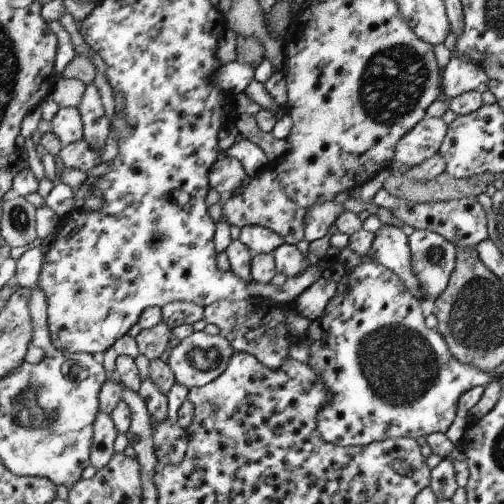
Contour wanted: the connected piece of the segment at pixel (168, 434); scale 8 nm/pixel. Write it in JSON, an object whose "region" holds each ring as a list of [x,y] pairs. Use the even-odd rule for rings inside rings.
{"region":[[[168,418],[157,425],[153,424],[153,443],[160,464],[182,463],[187,451],[187,442],[187,432]]]}

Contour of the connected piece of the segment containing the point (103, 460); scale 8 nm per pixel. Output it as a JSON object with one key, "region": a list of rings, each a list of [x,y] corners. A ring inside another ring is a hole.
{"region":[[[99,411],[95,420],[95,434],[93,448],[91,452],[91,465],[100,470],[111,462],[116,456],[115,440],[119,436],[119,431],[112,424],[113,417],[109,414]]]}

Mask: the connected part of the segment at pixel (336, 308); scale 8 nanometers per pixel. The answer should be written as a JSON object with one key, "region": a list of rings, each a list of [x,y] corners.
{"region":[[[362,262],[358,266],[355,266],[346,280],[349,287],[346,288],[344,293],[336,293],[332,297],[322,316],[318,319],[312,320],[310,326],[303,332],[301,337],[302,344],[310,350],[310,358],[307,361],[309,365],[314,369],[315,373],[321,377],[324,382],[324,386],[329,392],[331,399],[323,404],[322,410],[318,414],[320,418],[320,436],[324,436],[324,440],[332,442],[332,444],[344,444],[344,446],[364,446],[367,444],[385,441],[388,439],[410,438],[417,439],[420,436],[427,437],[432,433],[442,433],[450,428],[450,425],[454,422],[454,419],[458,416],[457,406],[459,398],[468,389],[477,386],[486,386],[491,380],[498,380],[498,377],[492,378],[492,373],[481,371],[479,368],[462,364],[459,360],[456,360],[449,351],[448,345],[445,343],[444,337],[436,330],[431,329],[424,323],[424,312],[420,307],[420,300],[418,300],[403,283],[403,280],[392,272],[389,268],[376,262]]]}

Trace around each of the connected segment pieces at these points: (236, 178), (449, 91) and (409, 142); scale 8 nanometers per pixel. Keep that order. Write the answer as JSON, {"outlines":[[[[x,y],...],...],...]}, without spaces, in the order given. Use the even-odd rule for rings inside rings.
{"outlines":[[[[224,157],[212,166],[208,180],[216,192],[231,196],[246,182],[248,175],[242,163],[234,157]]],[[[452,56],[442,70],[441,87],[448,98],[455,99],[468,91],[483,93],[489,89],[489,80],[486,71],[480,65]]],[[[440,117],[423,118],[395,146],[394,160],[416,166],[439,152],[447,133],[447,124]]]]}

